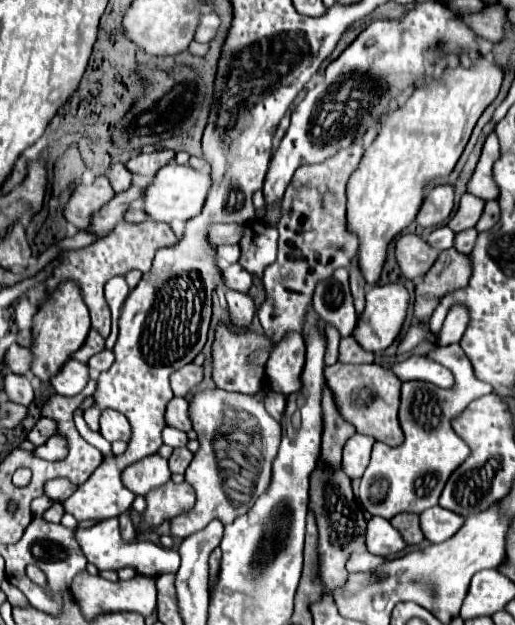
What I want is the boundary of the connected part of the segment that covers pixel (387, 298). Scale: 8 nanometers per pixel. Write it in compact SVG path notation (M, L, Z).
M386 284L386 286L372 286L366 292L366 308L358 316L356 328L352 332L352 338L366 350L366 352L382 352L386 350L396 336L400 334L402 322L406 318L408 310L408 292L402 284Z

